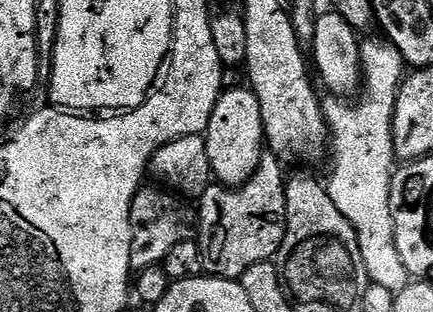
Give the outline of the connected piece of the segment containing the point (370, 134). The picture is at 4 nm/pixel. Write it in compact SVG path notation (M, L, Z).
M378 39L361 43L363 90L359 98L356 101L345 97L324 100L325 121L331 136L331 155L333 151L333 168L329 171L327 186L331 201L335 201L335 209L339 209L339 213L343 213L343 217L347 217L355 229L359 253L363 253L363 265L370 283L383 285L383 289L396 293L411 282L407 265L403 265L395 245L395 225L389 208L389 190L395 170L393 114L397 90L401 88L407 64L392 43Z

